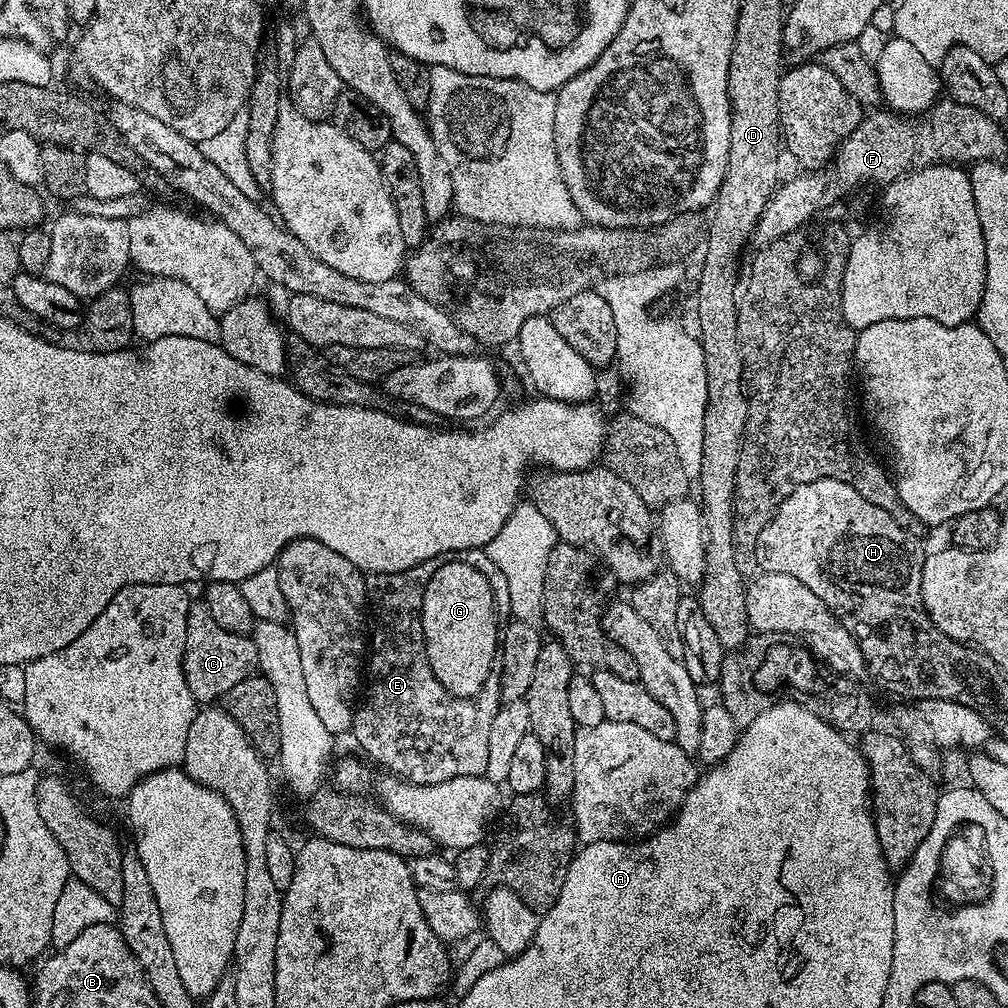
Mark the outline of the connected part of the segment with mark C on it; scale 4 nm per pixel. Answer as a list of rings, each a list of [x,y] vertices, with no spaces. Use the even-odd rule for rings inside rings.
[[[204,602],[189,603],[186,614],[186,642],[184,643],[184,677],[190,694],[198,702],[223,701],[226,690],[238,686],[242,678],[257,671],[259,654],[251,635],[222,630]]]

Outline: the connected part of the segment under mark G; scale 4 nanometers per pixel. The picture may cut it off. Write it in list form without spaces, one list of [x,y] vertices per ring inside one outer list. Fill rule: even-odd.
[[[442,554],[440,566],[420,584],[420,602],[416,608],[418,628],[420,628],[420,644],[426,652],[426,666],[432,674],[432,680],[442,688],[442,692],[452,700],[462,698],[478,698],[481,686],[500,686],[500,655],[502,654],[502,638],[510,617],[502,614],[496,588],[490,576],[474,564],[474,560],[460,560],[446,557]]]

